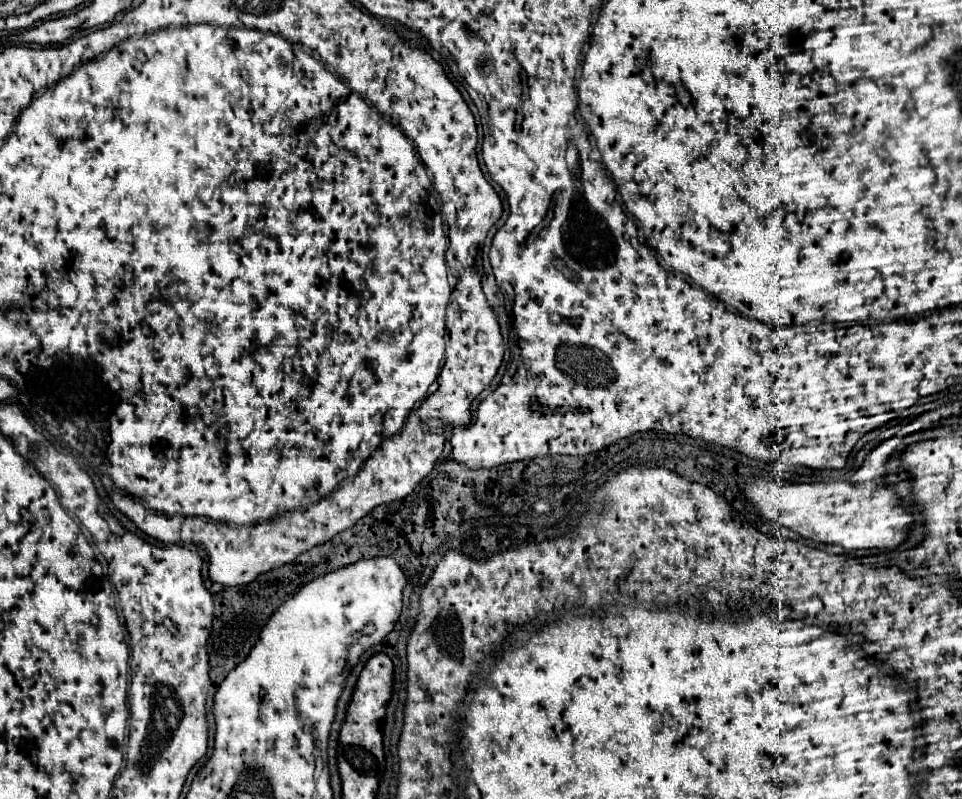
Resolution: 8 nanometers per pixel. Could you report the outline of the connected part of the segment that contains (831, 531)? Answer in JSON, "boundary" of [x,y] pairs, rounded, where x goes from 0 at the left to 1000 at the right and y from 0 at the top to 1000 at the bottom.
{"boundary":[[[927,548],[909,558],[881,603],[817,603],[809,608],[800,598],[769,598],[767,608],[769,616],[788,636],[788,641],[794,648],[798,648],[799,653],[821,661],[846,678],[871,681],[881,688],[931,686],[936,678],[940,678],[948,656],[948,646],[936,636],[933,623],[927,613],[917,611],[915,616],[906,616],[909,611],[919,608],[919,578],[929,566],[929,561],[931,553],[927,553]]]}

